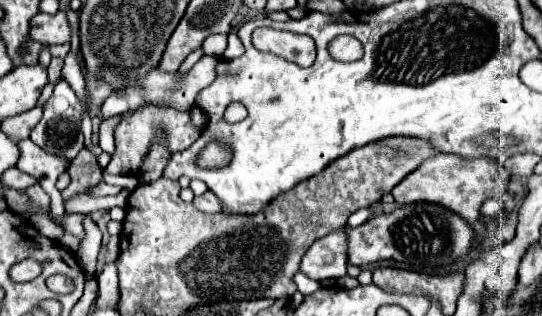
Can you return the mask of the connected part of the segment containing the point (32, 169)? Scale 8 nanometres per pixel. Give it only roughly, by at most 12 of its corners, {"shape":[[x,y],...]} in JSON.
{"shape":[[23,140],[17,168],[39,178],[43,190],[53,184],[69,162]]}

